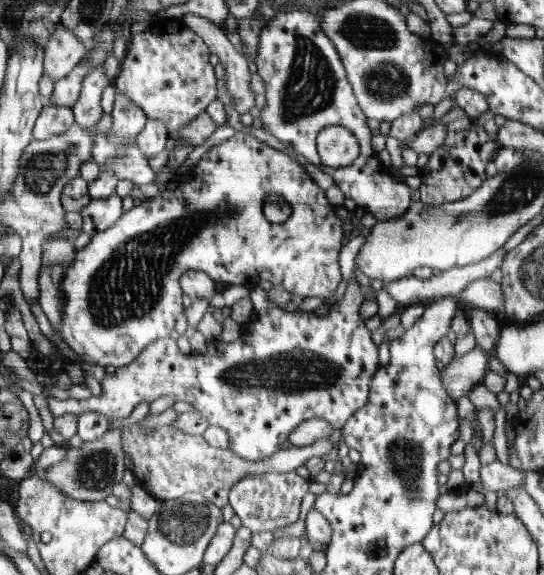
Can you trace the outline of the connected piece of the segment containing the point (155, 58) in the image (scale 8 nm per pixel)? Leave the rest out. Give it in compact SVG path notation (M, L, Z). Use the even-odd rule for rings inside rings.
M182 25L176 29L176 33L164 33L149 31L132 36L127 43L127 51L120 61L120 73L114 77L112 85L124 97L136 103L149 119L166 122L166 131L178 132L182 126L189 125L198 115L206 113L208 105L216 100L216 77L214 69L210 65L209 47L204 43L202 37L196 35L193 29Z

